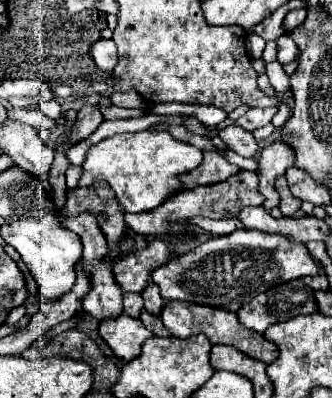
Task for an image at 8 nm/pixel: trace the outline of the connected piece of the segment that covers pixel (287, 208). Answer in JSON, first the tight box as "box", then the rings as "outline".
{"box":[276,177,302,217],"outline":[[[278,177],[276,189],[278,189],[278,193],[280,193],[280,205],[278,205],[278,209],[280,209],[286,217],[294,215],[294,213],[300,209],[300,203],[302,203],[302,201],[298,201],[298,199],[288,191],[288,185],[286,185],[286,179],[284,179],[284,177]]]}

